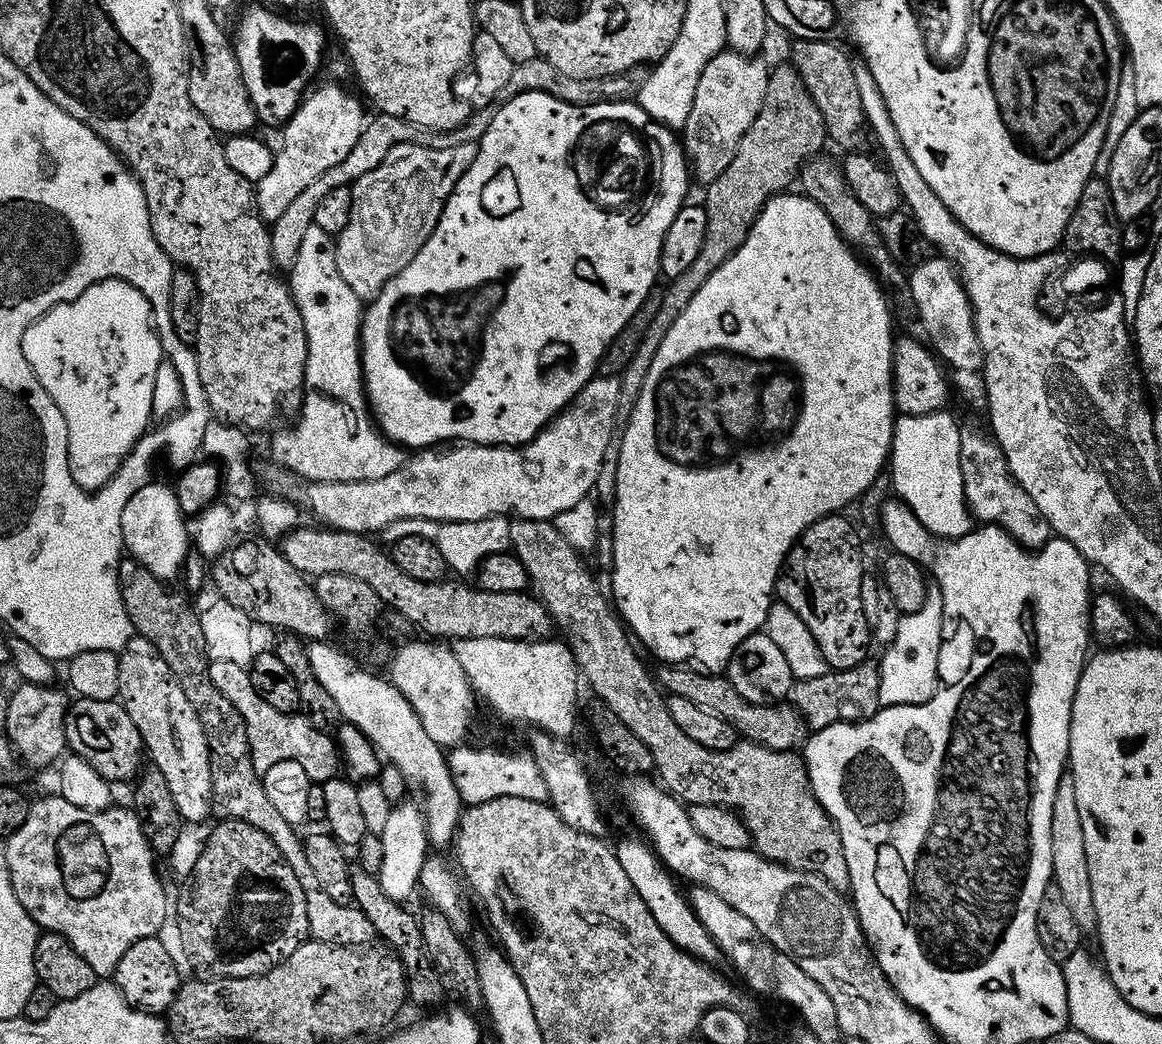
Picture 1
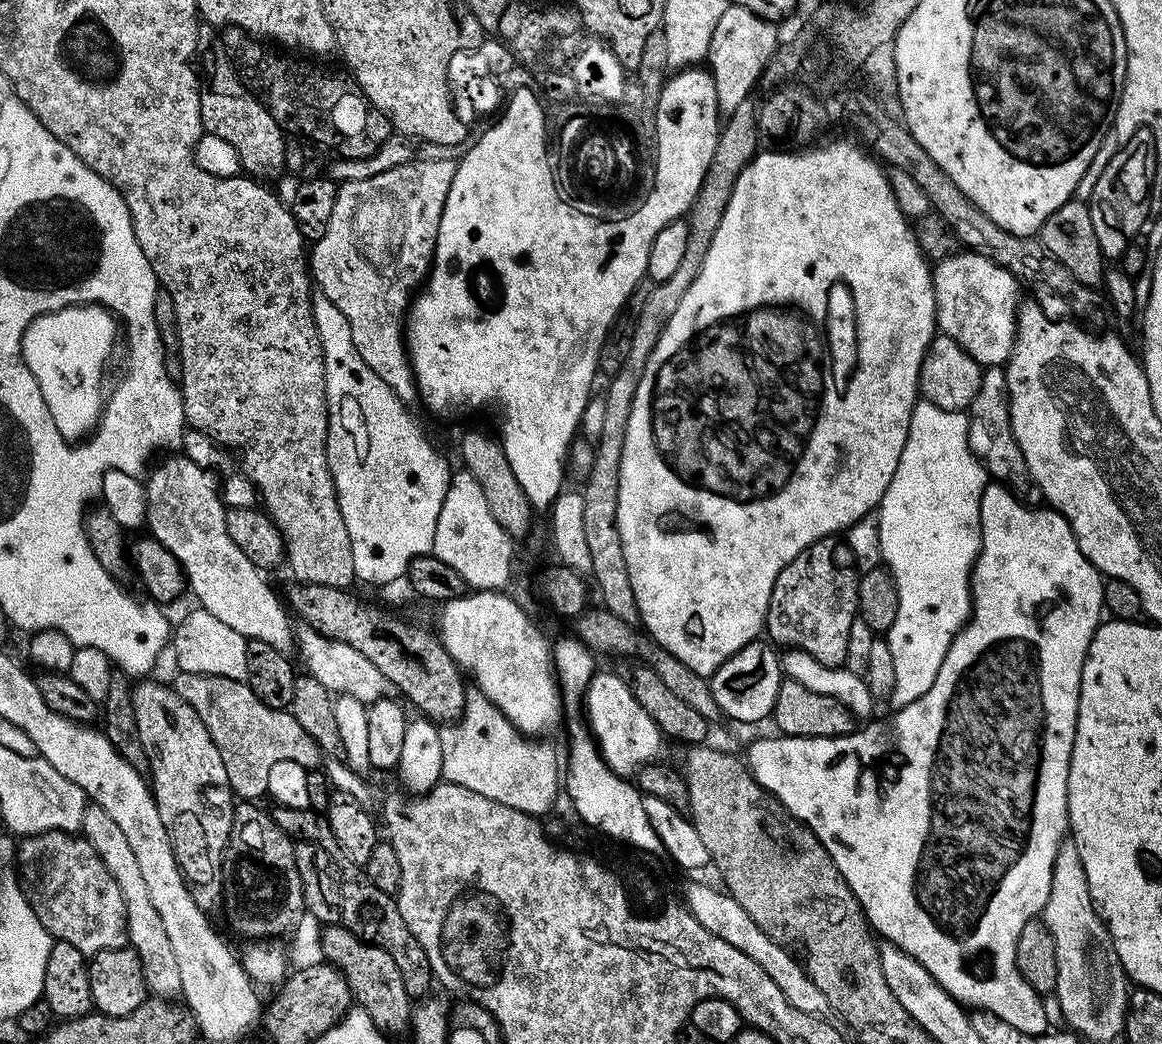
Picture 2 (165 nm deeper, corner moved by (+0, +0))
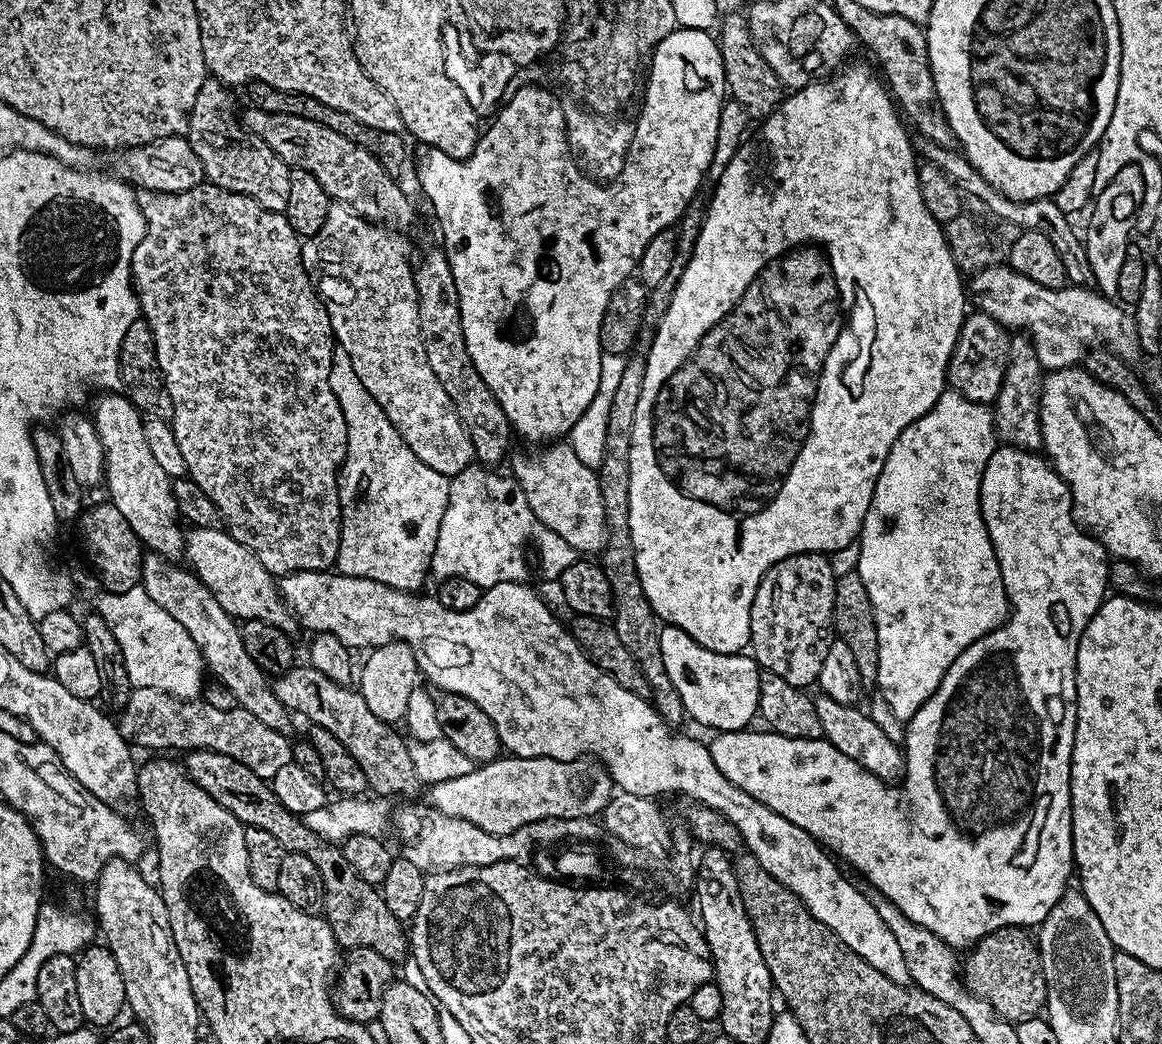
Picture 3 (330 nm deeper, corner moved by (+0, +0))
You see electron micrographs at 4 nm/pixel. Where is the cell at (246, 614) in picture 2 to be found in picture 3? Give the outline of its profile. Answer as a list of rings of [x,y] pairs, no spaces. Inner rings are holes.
[[[116,390],[97,396],[100,397],[96,400],[96,409],[91,409],[90,415],[104,447],[104,479],[110,501],[129,522],[145,549],[159,556],[179,557],[185,551],[185,533],[180,532],[181,514],[172,493],[173,477],[158,466],[150,442],[146,442],[140,409],[133,406],[127,395]]]

